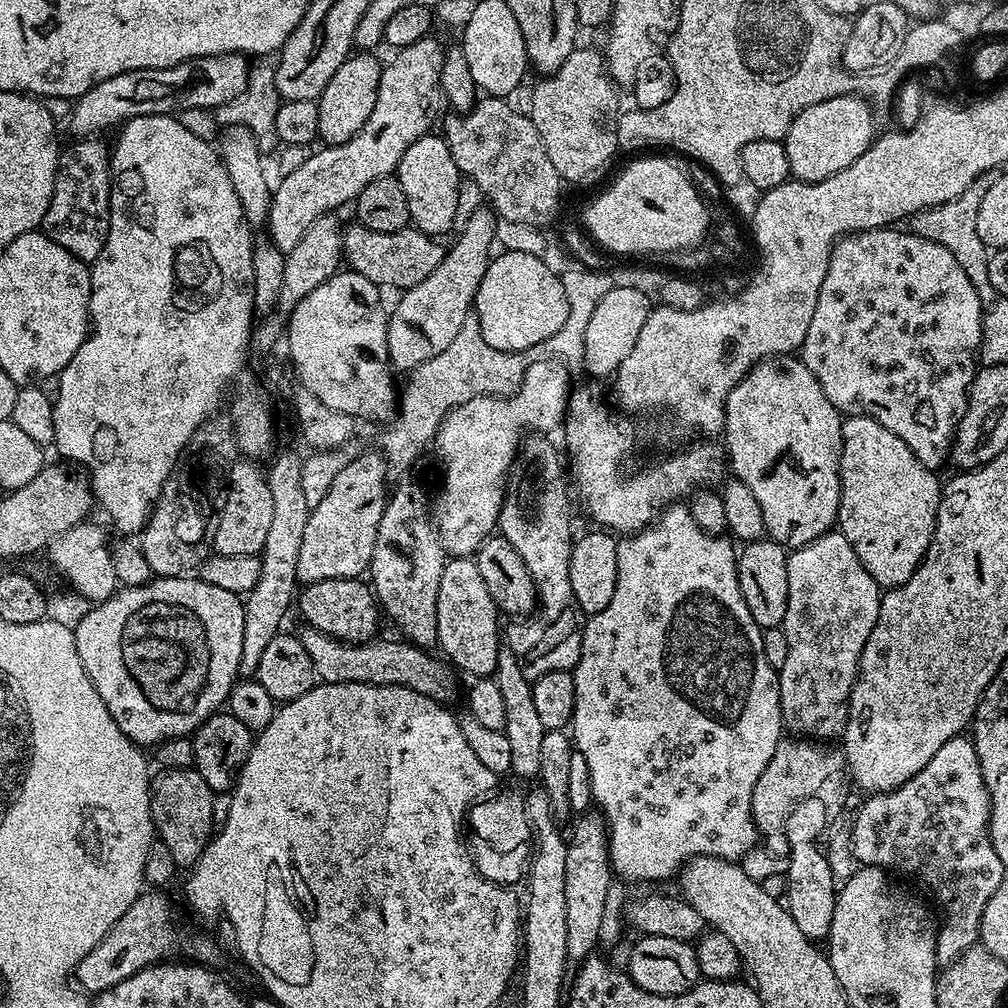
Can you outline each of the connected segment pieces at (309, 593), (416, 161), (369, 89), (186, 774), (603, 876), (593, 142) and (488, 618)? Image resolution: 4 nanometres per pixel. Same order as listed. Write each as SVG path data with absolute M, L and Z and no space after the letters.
M334 578L305 584L298 596L298 608L299 604L307 627L316 628L335 640L345 640L348 644L362 644L373 639L377 635L376 627L382 621L382 612L371 587L360 578Z
M429 134L418 138L418 142L402 154L402 162L396 167L394 175L400 181L402 194L406 194L409 221L419 232L440 238L443 232L451 228L453 231L462 177L443 135Z
M360 50L349 55L347 60L334 70L334 78L326 82L326 90L322 90L318 106L319 139L325 145L350 142L362 126L366 126L366 118L374 111L374 102L378 98L378 82L380 81L381 61L376 61L371 51Z
M195 767L160 768L157 773L151 777L148 790L152 827L159 840L166 842L177 869L191 869L214 835L212 819L216 816L217 797Z
M588 812L577 820L567 839L565 861L566 946L568 959L574 964L583 963L597 949L604 901L614 880L603 819L597 813Z
M577 46L556 72L537 82L530 115L561 181L592 184L602 179L611 166L620 148L616 122L621 108L616 91L617 85L607 73L605 57L584 46Z
M467 556L449 559L442 570L442 582L438 582L436 644L445 652L443 655L461 673L469 672L469 677L491 677L498 666L498 654L502 647L500 620L502 621L501 613L494 598L490 598L490 590L486 587L486 581L482 579L482 573L478 571L475 559Z

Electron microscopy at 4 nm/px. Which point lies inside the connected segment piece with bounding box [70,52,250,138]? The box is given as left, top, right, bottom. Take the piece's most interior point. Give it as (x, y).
(208, 82)

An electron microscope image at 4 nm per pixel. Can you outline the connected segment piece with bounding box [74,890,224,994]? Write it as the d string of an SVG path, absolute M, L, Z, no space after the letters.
M145 890L132 903L130 910L110 926L106 938L78 962L74 980L85 993L99 994L118 986L126 978L133 976L150 965L163 961L165 958L176 958L179 952L185 952L189 961L205 966L220 966L224 960L224 952L220 944L212 936L204 932L187 932L176 925L176 912L170 901L160 890Z

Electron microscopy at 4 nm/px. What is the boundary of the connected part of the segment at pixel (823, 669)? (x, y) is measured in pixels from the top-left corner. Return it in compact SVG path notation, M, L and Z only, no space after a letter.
M839 530L827 532L814 538L814 542L788 552L786 586L788 601L782 625L786 634L786 662L782 662L778 670L784 728L797 737L832 742L835 736L837 739L844 735L848 721L848 699L856 674L860 671L862 650L870 638L870 630L874 630L878 622L882 589L874 578L870 578L870 574L866 574L866 566L858 562L854 546L850 546Z

